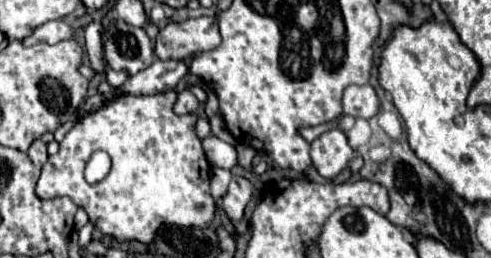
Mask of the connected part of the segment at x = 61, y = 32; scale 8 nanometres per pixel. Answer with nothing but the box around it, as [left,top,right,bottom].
[21,21,73,47]

